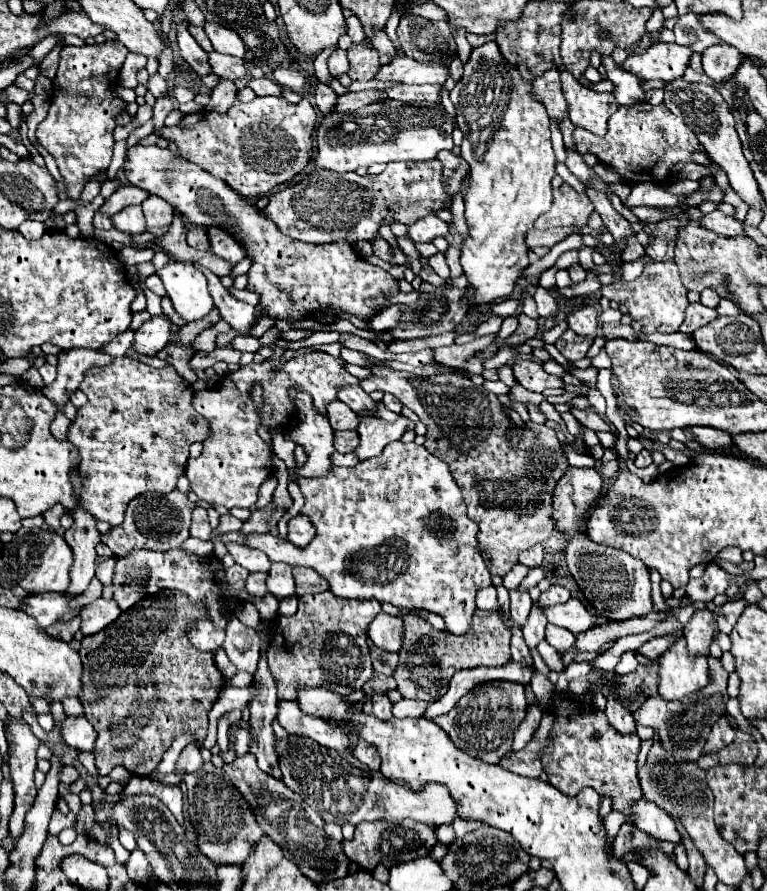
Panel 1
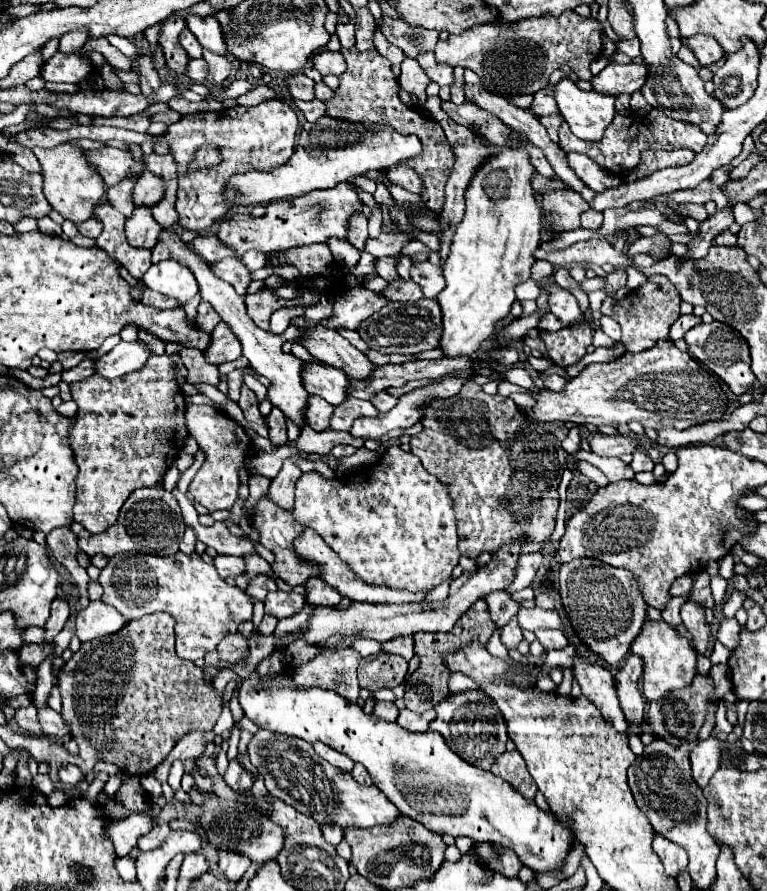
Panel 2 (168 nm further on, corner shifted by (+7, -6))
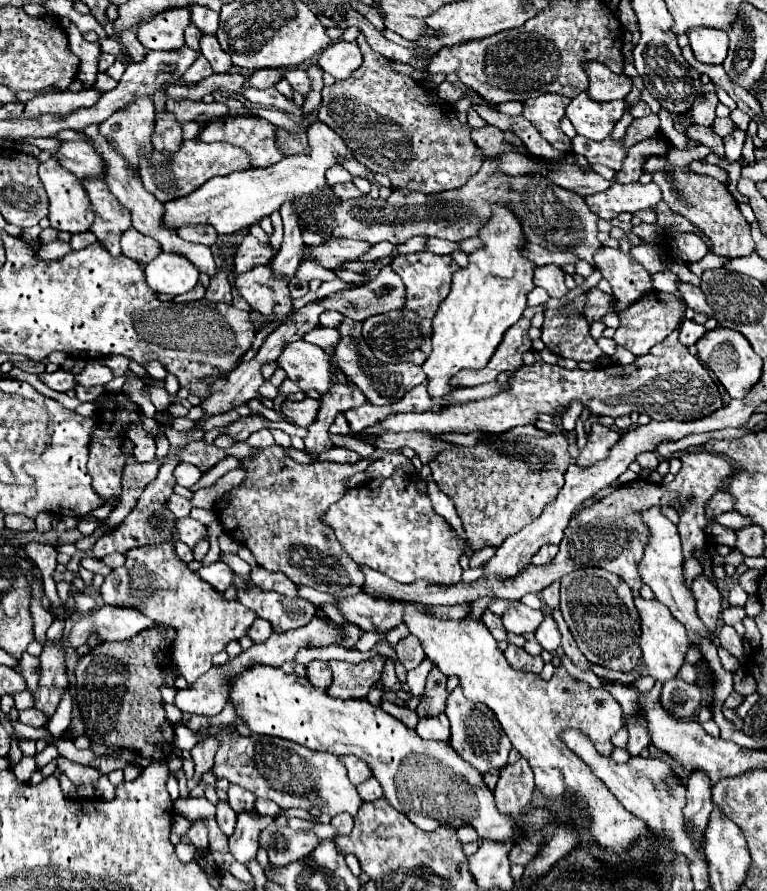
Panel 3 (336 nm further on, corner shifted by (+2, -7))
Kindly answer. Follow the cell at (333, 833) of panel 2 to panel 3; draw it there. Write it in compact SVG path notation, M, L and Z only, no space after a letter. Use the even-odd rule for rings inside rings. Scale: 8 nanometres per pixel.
M336 815L332 817L330 825L338 831L338 835L348 835L348 831L352 831L352 825L354 825L354 819L350 815Z

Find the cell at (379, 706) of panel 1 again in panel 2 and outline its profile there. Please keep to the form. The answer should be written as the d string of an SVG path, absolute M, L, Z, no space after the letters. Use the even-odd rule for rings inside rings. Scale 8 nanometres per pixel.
M377 702L373 714L379 716L379 718L383 718L383 720L389 720L389 722L393 720L395 722L395 718L399 716L399 708L393 702Z

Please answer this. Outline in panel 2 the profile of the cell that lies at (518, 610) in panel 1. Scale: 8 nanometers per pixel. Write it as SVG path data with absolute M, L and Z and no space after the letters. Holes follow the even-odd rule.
M513 618L503 630L501 630L501 642L507 650L515 650L517 644L523 640L523 634L521 634L521 628L517 624L517 618Z

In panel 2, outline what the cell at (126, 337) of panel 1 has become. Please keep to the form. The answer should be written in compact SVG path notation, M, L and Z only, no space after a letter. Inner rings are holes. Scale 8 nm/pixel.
M85 358L79 366L75 366L75 368L71 368L71 370L65 370L65 376L61 376L61 380L67 382L67 384L71 384L71 382L83 380L83 378L87 378L87 376L91 376L91 374L95 374L95 360Z

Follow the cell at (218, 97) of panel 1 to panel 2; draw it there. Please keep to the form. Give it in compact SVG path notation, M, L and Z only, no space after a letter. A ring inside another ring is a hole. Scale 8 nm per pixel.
M203 50L203 58L209 66L209 74L207 74L207 80L211 84L223 84L229 76L229 70L231 70L231 64L225 56L219 56L219 54L211 54L209 50Z

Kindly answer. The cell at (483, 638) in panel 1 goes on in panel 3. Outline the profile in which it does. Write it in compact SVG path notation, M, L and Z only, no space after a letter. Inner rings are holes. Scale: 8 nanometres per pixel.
M434 665L432 671L428 673L424 693L420 695L420 703L418 703L418 709L416 709L418 717L434 717L434 715L440 715L444 711L446 697L448 697L446 677L440 675L438 667Z

